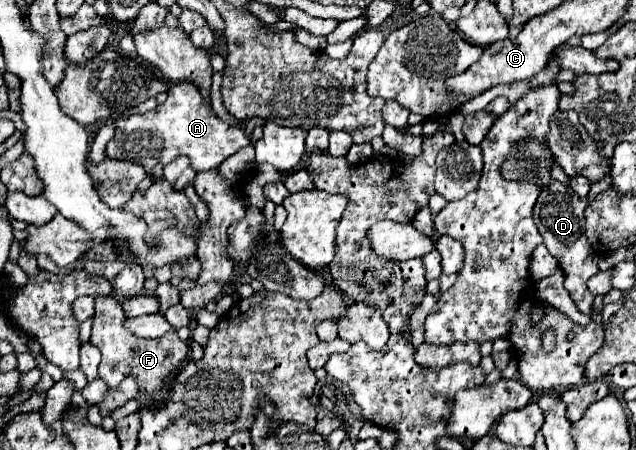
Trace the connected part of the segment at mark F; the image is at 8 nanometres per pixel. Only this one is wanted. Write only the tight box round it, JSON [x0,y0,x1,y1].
[90,296,190,398]

